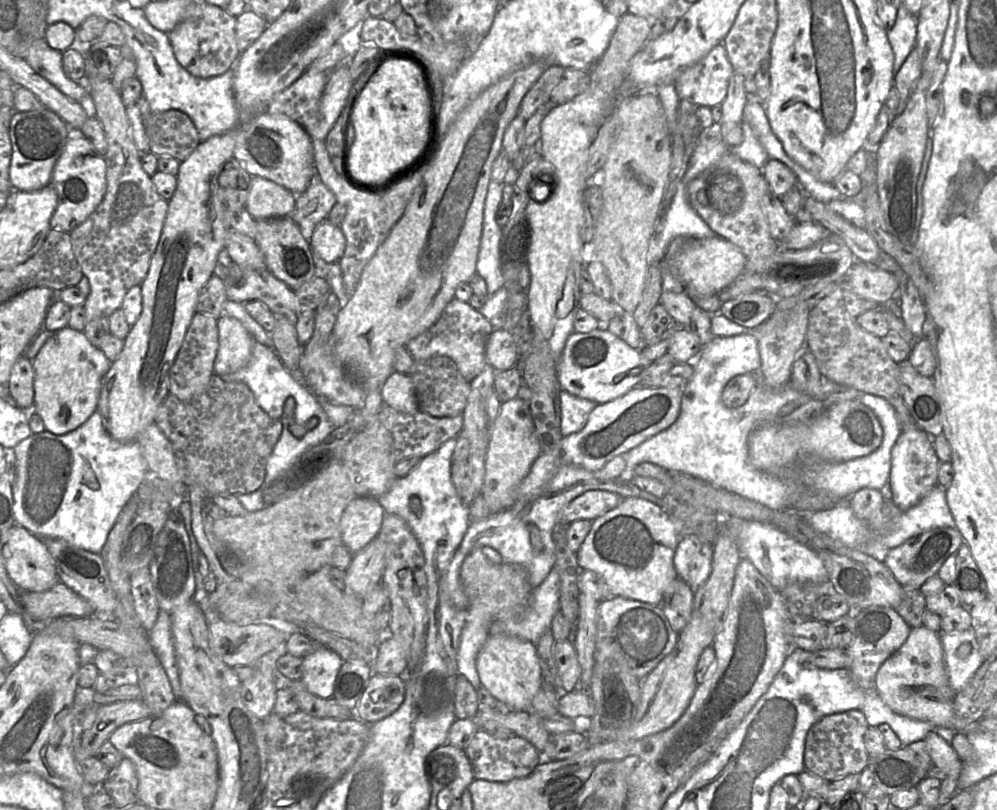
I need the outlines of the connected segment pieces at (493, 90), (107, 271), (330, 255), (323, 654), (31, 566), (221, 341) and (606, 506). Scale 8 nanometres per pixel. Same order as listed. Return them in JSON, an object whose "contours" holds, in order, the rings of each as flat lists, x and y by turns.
{"contours":[[[535,62,511,73,482,91,458,114,456,119,450,125,440,145,436,146,432,160,423,170,422,181,413,192,402,217,398,220,384,242,379,246,372,258,366,264,355,292,350,297,348,303,340,309,332,330,333,350,335,350,335,355,339,361,353,373,354,377,361,382,365,390,382,388,387,378,394,371,393,361,396,349,400,346,405,346,412,338,417,337,430,328,439,319,446,305,454,298,455,290,458,285,461,283,468,283,468,281,476,274,476,264,482,235,484,204,488,185,491,181,492,165,502,151,502,140,505,130,511,121,518,115,524,96,548,66,551,65]],[[88,78,86,87,95,104,95,116,103,127,107,142,104,156,106,192,97,208,69,234,75,258,90,284,90,292,83,304,83,333,98,348,99,340,110,334,110,315,121,307,127,291,135,285,141,285,147,275,169,200,157,193,151,176,141,166,141,157,131,139,126,107,120,92,109,79]],[[322,220,314,229,309,240,312,251,327,263,339,262,345,249,345,236,340,228]],[[320,646,303,658,300,681,313,695,330,699,334,693,335,681,343,660,328,647]],[[18,524,9,529,2,554,9,578,21,591,45,591,59,581,41,538]],[[222,314,217,318,218,349,213,372,221,376,244,367,250,357,254,338,234,317]],[[590,490,573,499,560,514,560,525,569,525,575,520,594,520,615,508,622,497,605,490]]]}

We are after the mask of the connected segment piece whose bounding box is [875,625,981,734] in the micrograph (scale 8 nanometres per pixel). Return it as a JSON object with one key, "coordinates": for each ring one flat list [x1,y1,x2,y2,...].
{"coordinates":[[924,625,911,628,902,646,880,666,875,678,875,689,885,704,898,714,966,734,969,730,976,729,976,724,980,724,981,719,966,725,954,713,956,692,949,684,940,636,941,633]]}

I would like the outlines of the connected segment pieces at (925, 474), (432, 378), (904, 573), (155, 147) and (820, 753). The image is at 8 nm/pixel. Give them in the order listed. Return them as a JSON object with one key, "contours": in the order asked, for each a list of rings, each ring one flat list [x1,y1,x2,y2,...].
{"contours":[[[921,428,902,430,891,453,890,485,892,501,901,510,916,505,930,490,938,486,940,461,932,437]],[[433,356,415,361,411,370,418,409,433,417,450,417,463,413,470,393,470,382,461,375,455,362,447,356]],[[936,527,907,539,890,550,883,563,903,588,919,588,929,577,937,574,943,562,955,554,965,542,956,527]],[[176,109,150,113,149,149,156,156,171,156,184,161,200,143,190,117]],[[857,709,829,714,820,719,809,729,806,736,805,770,830,782,849,774,860,774,870,760,864,743,868,727,865,715]]]}

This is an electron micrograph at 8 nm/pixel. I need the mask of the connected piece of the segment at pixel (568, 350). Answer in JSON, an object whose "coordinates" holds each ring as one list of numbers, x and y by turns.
{"coordinates":[[595,329,589,333,573,332,556,360,556,374,561,390,602,404,623,396,639,385,642,373,651,363,642,358,640,348,632,348,609,330]]}

